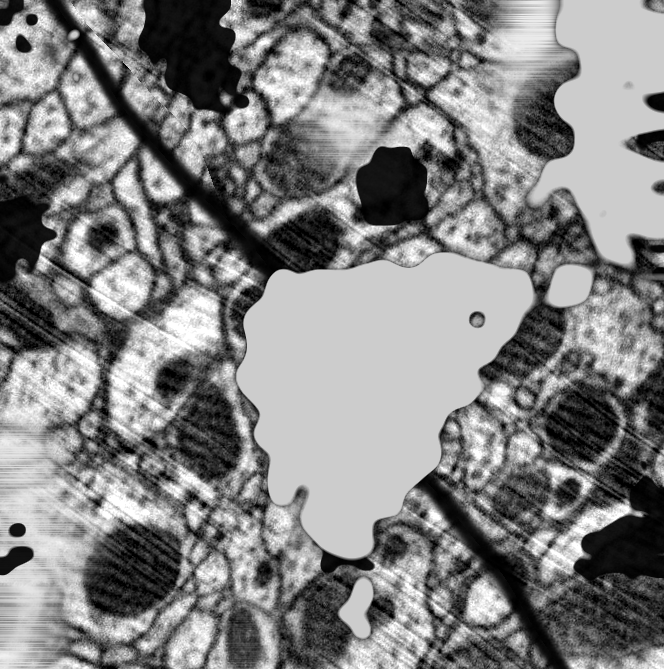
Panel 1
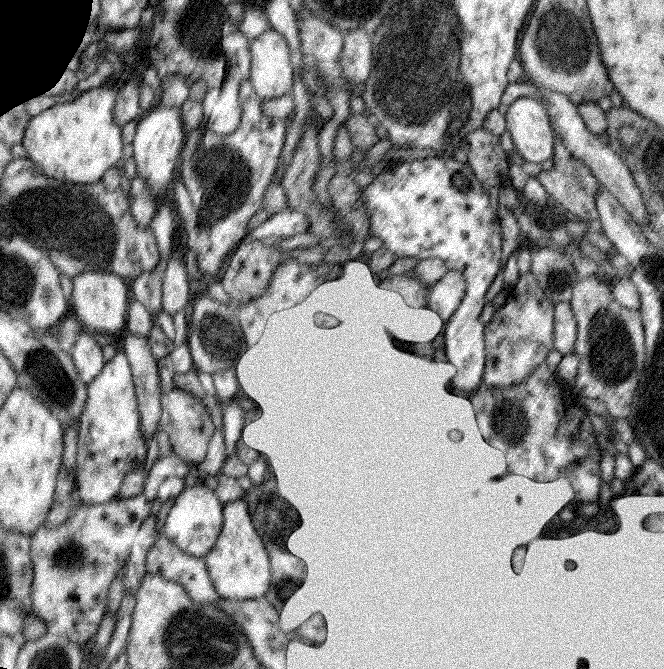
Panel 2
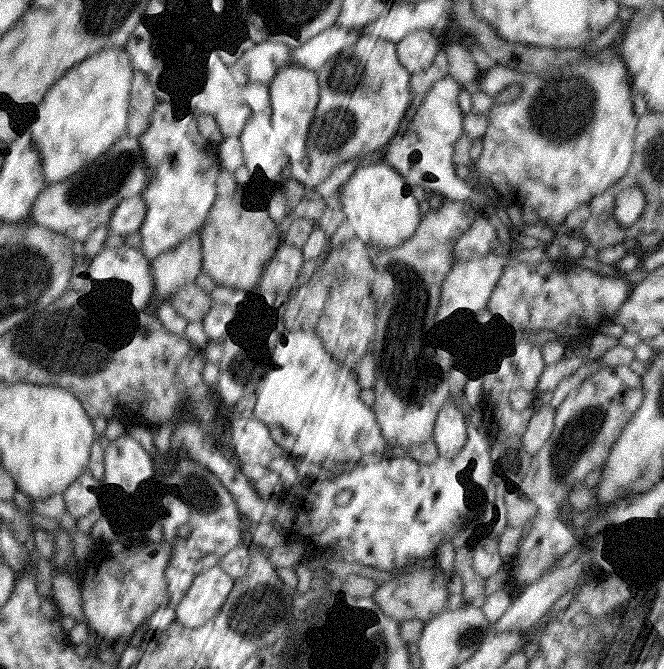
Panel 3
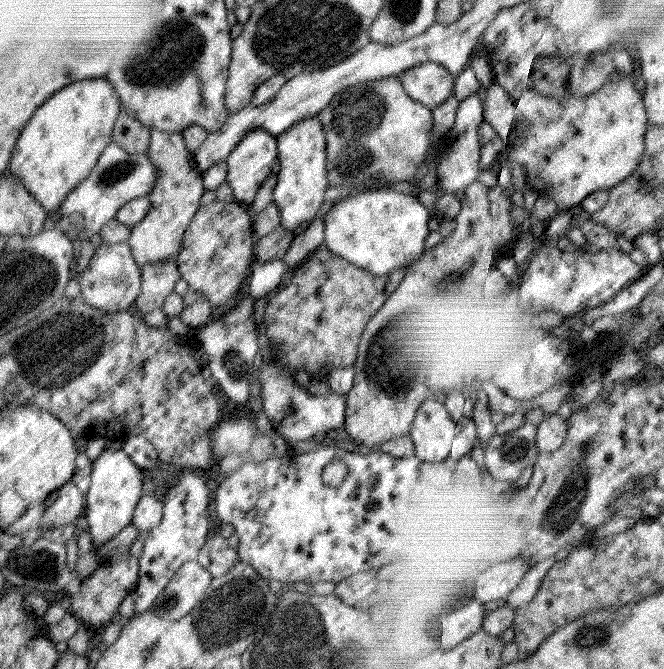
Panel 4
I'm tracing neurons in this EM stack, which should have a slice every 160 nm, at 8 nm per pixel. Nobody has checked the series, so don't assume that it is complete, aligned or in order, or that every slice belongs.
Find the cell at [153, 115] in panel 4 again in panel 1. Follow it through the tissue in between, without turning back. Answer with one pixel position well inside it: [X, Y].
[135, 16]

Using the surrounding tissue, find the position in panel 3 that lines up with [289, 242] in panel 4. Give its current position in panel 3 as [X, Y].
[307, 232]

